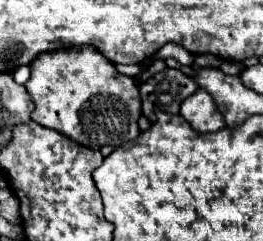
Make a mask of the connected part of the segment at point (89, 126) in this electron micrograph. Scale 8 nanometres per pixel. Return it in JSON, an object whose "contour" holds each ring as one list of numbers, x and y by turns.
{"contour":[[93,46,39,54,29,68,31,78,25,82,25,90,35,102,33,122,53,128,87,148,101,150,103,156,109,156,117,146,139,136,137,120,141,116,141,100,137,80,119,74,113,62]]}

